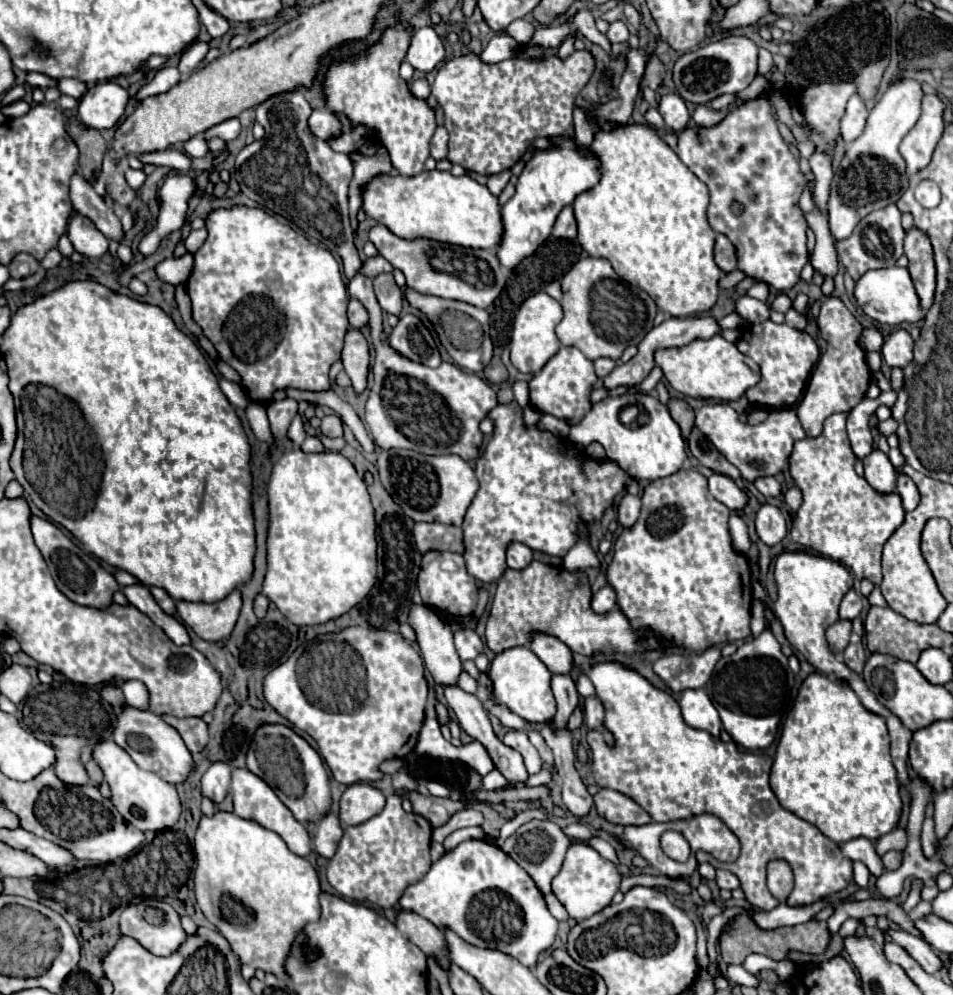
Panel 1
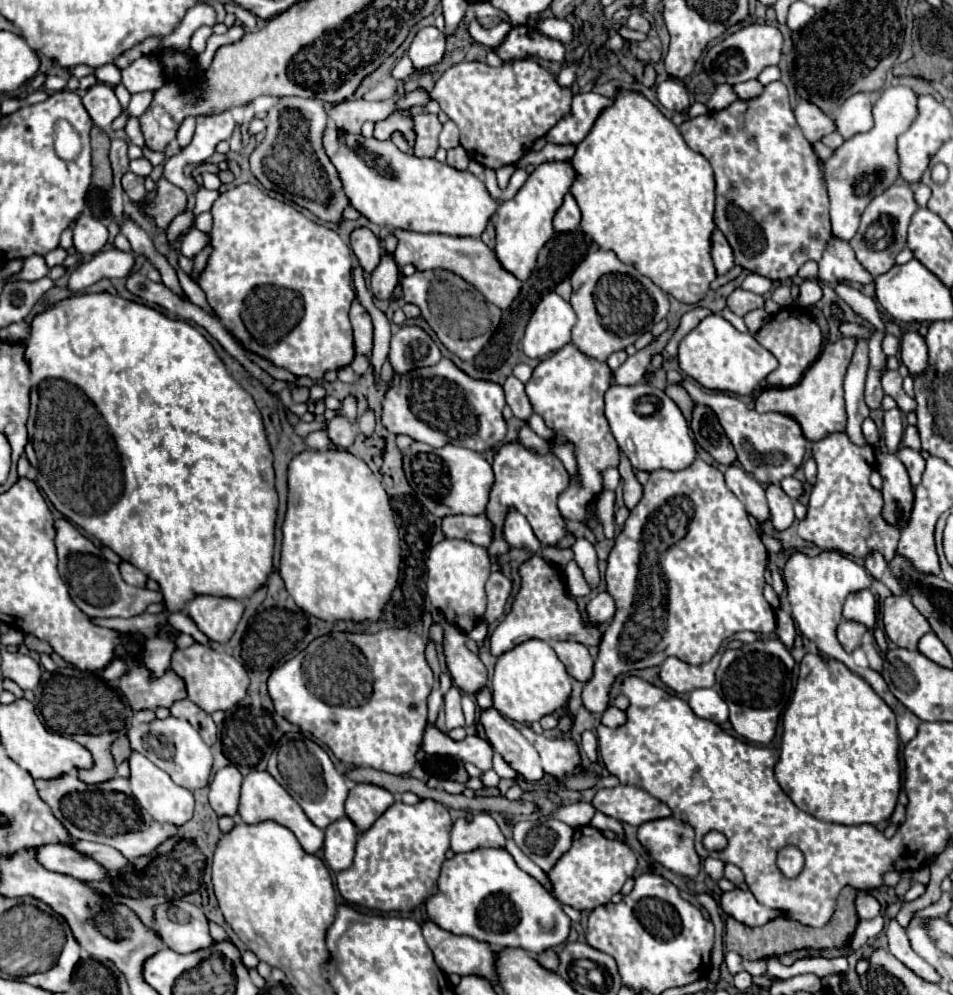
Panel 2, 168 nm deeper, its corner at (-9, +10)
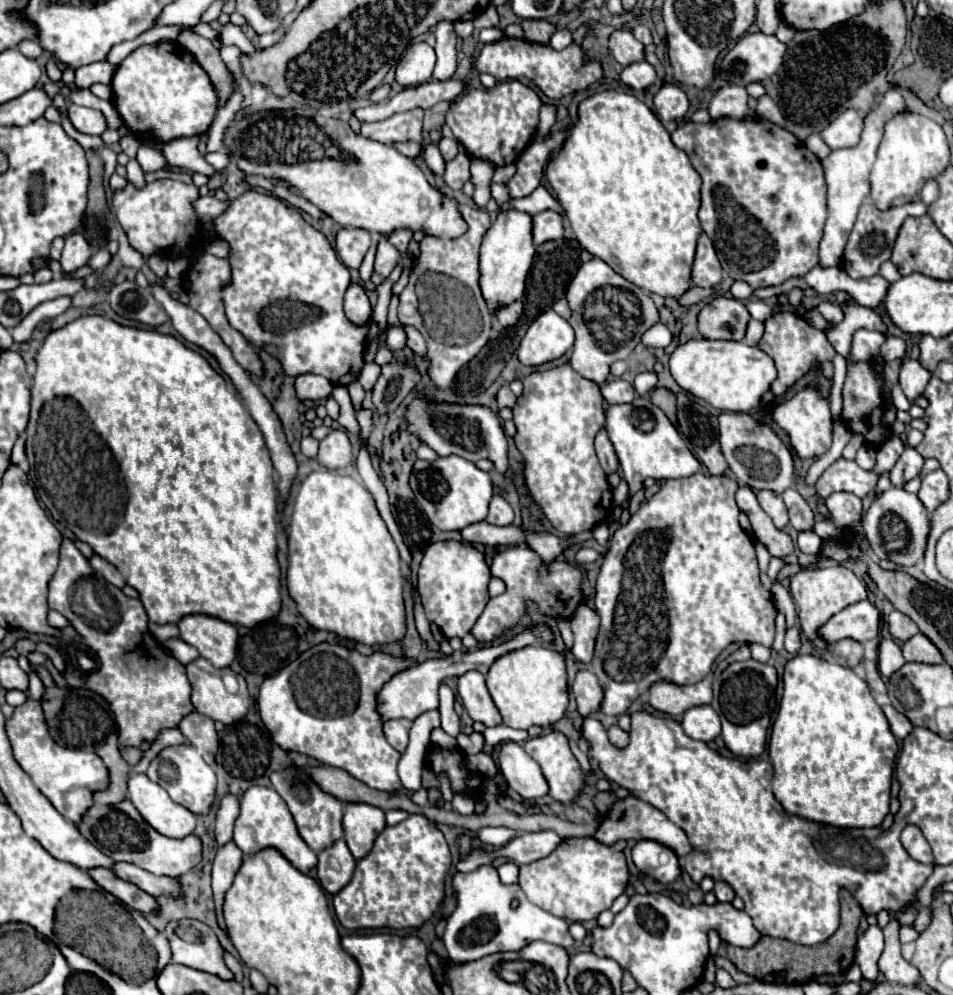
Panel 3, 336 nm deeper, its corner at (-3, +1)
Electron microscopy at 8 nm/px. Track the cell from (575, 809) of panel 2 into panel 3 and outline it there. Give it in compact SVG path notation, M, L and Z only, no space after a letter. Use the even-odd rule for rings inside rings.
M487 827L478 831L478 838L483 846L502 847L507 844L516 832L506 827Z

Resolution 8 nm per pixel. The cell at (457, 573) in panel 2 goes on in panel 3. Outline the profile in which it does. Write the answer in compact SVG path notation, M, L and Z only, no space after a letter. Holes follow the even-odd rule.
M441 541L431 543L423 555L419 567L419 597L425 609L425 617L431 623L437 623L447 639L463 639L477 623L483 613L489 593L487 583L491 579L489 565L479 549L461 541Z

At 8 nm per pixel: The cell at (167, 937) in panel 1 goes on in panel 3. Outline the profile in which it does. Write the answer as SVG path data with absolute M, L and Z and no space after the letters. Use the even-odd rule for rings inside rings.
M195 919L169 921L165 935L171 943L173 963L221 975L221 979L235 977L223 963L223 947L205 923Z

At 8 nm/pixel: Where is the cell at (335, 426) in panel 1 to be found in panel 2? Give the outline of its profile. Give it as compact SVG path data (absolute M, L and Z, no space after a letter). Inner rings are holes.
M335 416L333 420L327 422L327 434L331 444L335 444L337 448L349 448L355 442L355 430L353 424L345 418L345 416Z

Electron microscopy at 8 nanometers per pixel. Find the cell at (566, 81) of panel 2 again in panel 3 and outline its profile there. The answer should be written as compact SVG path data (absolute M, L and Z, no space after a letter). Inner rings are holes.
M545 103L545 105L541 107L541 123L539 123L539 127L537 127L535 141L543 139L543 137L551 131L551 127L555 125L555 117L557 117L557 105Z

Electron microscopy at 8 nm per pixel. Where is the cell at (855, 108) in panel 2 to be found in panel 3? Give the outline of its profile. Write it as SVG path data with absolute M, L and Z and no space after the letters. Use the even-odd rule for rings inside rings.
M847 109L821 131L821 137L831 149L855 147L859 143L861 129L863 129L863 113L859 113L857 109Z

